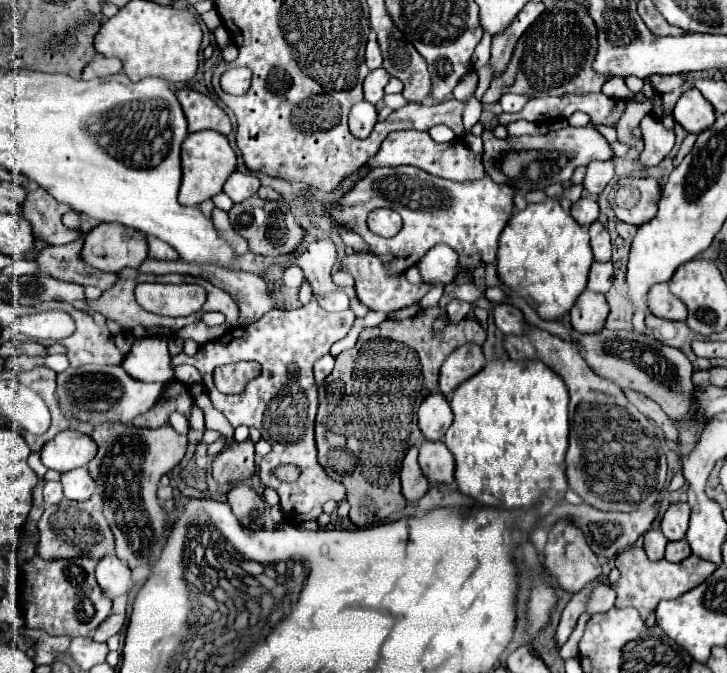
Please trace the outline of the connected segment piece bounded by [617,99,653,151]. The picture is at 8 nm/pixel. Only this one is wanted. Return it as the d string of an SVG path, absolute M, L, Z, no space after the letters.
M633 99L633 101L627 101L627 109L625 113L621 115L621 121L617 125L617 137L619 141L623 143L629 143L633 145L637 151L641 151L644 148L643 139L631 139L629 133L633 127L637 127L641 123L641 119L645 115L649 115L653 109L653 105L649 105L647 99Z

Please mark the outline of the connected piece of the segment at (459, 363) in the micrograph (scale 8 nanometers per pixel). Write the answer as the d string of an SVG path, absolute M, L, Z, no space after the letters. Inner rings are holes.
M463 345L461 349L453 351L443 363L439 375L439 393L449 397L449 393L453 393L463 381L479 373L483 367L485 367L485 357L481 347Z

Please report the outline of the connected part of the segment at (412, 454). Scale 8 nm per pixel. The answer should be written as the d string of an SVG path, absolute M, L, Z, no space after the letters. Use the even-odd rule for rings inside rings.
M411 447L403 459L401 485L403 485L405 499L411 503L419 501L429 489L429 483L427 483L425 475L419 469L419 463L417 463L417 447Z

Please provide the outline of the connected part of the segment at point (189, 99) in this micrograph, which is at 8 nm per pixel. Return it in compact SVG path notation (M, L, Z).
M181 89L175 95L187 117L189 133L203 131L203 129L213 129L223 135L231 133L229 117L211 97L199 93L199 91L193 91L193 89Z

